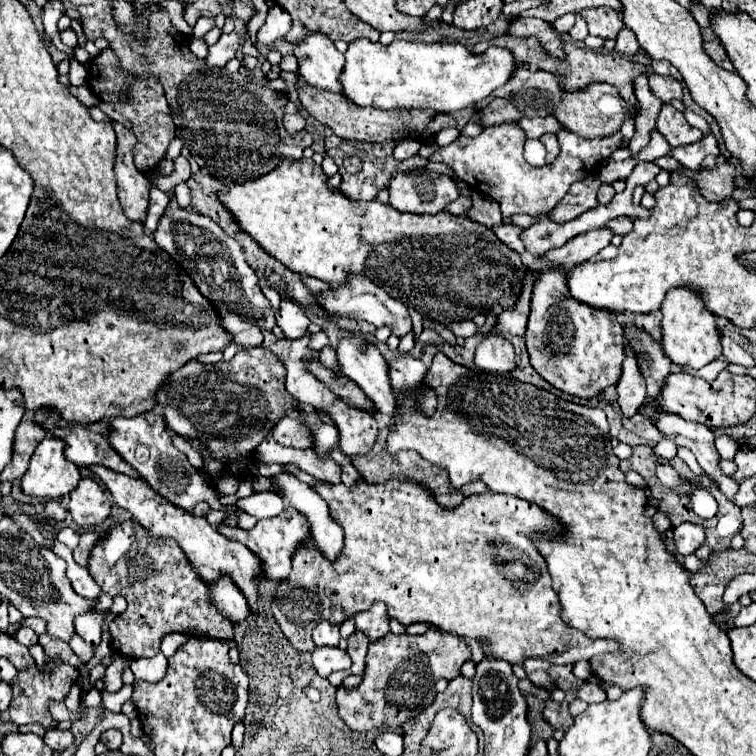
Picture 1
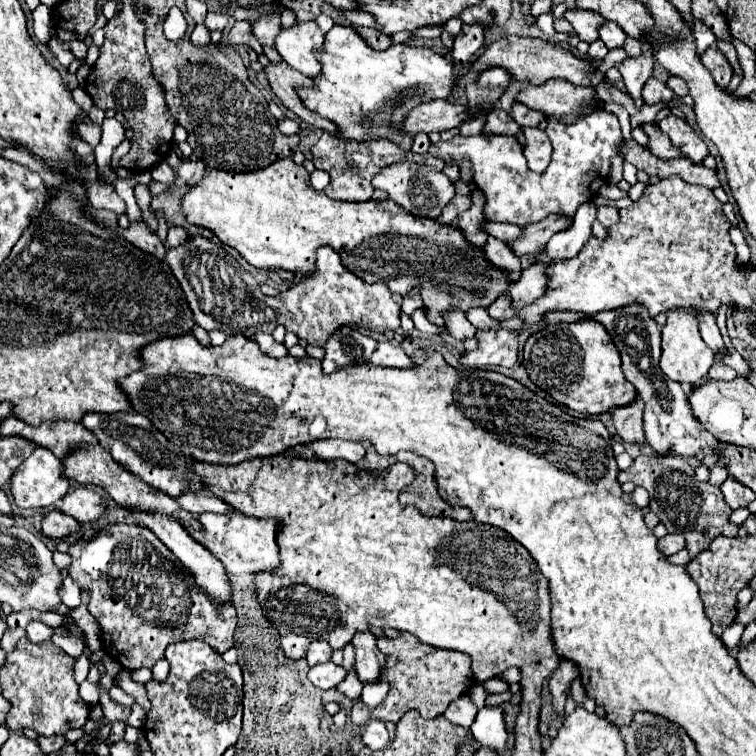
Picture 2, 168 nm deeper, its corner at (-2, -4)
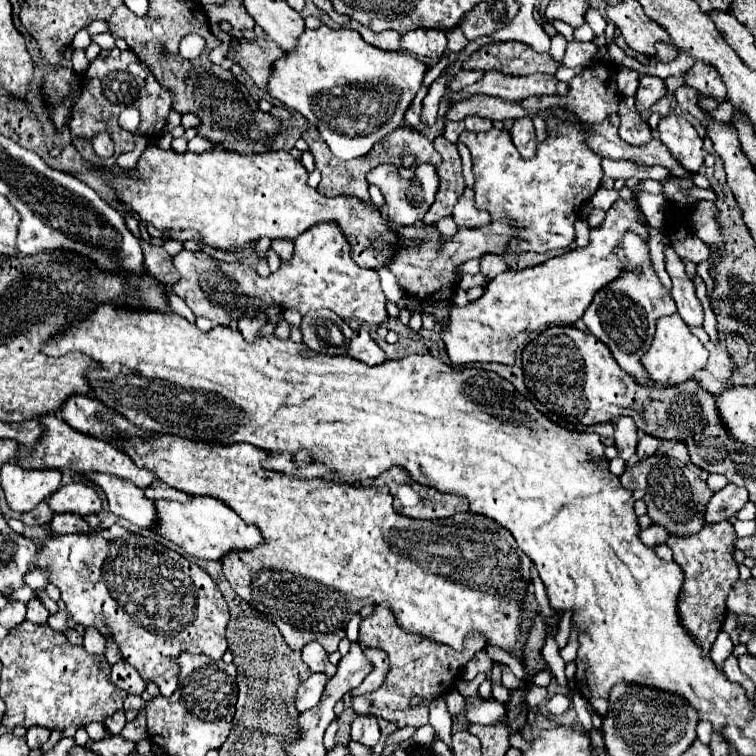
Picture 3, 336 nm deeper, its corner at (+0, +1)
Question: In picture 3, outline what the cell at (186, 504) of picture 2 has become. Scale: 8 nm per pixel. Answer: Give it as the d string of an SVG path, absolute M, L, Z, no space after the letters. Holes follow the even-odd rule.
M159 481L151 483L151 487L145 489L145 497L147 499L175 499L175 501L187 501L189 499L189 495L185 495L177 489L171 489L171 487L167 487L165 483L159 483Z

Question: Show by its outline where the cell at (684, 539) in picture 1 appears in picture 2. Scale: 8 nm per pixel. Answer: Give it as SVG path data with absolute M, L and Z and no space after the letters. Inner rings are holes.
M667 534L665 538L659 540L659 548L665 556L671 556L671 554L677 554L677 552L685 550L685 546L687 546L687 542L681 534Z

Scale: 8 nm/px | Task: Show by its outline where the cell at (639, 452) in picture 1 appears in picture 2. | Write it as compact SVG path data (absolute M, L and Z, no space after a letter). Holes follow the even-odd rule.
M637 456L629 470L619 472L619 482L635 482L643 488L653 488L653 492L661 492L661 516L665 516L665 524L677 524L677 532L681 532L687 540L687 550L691 552L691 558L703 552L703 548L709 548L709 544L717 536L737 536L739 526L729 522L731 508L723 500L723 494L717 486L711 486L709 482L697 480L693 466L687 464L687 460L679 456Z

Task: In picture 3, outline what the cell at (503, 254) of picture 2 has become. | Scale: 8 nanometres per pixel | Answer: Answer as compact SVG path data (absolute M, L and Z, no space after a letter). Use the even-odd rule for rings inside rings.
M483 255L481 257L481 273L487 277L487 279L493 279L495 275L507 271L507 263L499 257L499 255Z

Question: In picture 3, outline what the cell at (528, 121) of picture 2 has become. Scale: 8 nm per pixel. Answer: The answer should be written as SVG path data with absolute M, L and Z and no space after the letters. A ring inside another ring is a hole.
M595 61L595 63L587 65L579 75L575 75L567 85L569 85L569 91L565 95L529 97L529 99L521 101L521 105L523 105L523 109L533 111L533 113L539 113L549 107L567 109L567 111L575 113L585 123L601 123L603 119L607 119L611 113L617 111L617 105L621 99L619 89L617 89L617 65L607 63L607 61Z

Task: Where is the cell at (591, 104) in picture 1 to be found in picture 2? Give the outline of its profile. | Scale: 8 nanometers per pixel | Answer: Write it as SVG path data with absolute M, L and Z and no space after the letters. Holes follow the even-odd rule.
M549 80L549 84L543 84L543 86L527 86L525 90L519 92L517 100L527 104L531 110L541 112L545 118L557 118L563 124L573 124L581 120L585 114L591 114L603 108L593 86L577 86L567 80Z

